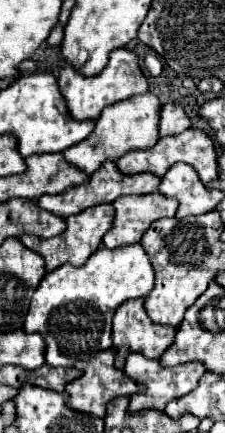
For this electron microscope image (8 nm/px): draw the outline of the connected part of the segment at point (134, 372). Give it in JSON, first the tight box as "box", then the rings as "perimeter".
{"box":[124,355,204,413],"perimeter":[[[128,355],[126,359],[126,365],[124,365],[124,373],[134,379],[136,383],[142,383],[146,387],[146,393],[136,393],[130,397],[130,413],[132,411],[142,411],[142,409],[158,409],[162,411],[166,407],[168,401],[172,399],[178,399],[186,393],[190,393],[196,385],[198,385],[198,379],[204,375],[204,365],[198,363],[198,361],[192,361],[192,363],[184,363],[184,365],[178,365],[178,367],[162,367],[158,363],[158,359],[146,359],[144,355]]]}

